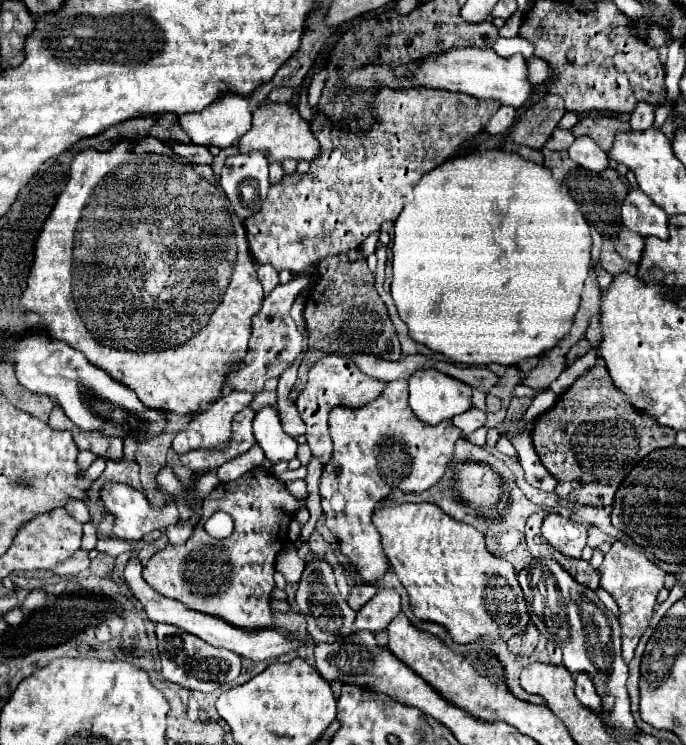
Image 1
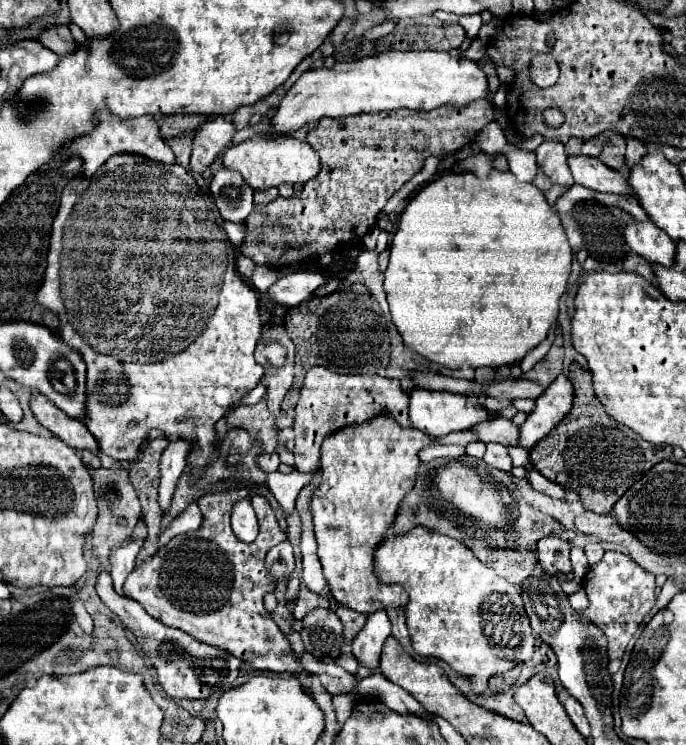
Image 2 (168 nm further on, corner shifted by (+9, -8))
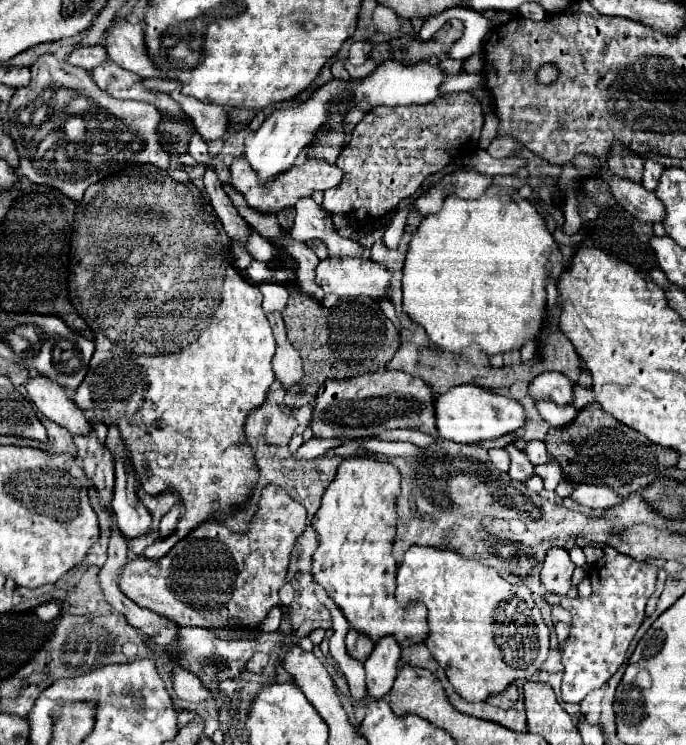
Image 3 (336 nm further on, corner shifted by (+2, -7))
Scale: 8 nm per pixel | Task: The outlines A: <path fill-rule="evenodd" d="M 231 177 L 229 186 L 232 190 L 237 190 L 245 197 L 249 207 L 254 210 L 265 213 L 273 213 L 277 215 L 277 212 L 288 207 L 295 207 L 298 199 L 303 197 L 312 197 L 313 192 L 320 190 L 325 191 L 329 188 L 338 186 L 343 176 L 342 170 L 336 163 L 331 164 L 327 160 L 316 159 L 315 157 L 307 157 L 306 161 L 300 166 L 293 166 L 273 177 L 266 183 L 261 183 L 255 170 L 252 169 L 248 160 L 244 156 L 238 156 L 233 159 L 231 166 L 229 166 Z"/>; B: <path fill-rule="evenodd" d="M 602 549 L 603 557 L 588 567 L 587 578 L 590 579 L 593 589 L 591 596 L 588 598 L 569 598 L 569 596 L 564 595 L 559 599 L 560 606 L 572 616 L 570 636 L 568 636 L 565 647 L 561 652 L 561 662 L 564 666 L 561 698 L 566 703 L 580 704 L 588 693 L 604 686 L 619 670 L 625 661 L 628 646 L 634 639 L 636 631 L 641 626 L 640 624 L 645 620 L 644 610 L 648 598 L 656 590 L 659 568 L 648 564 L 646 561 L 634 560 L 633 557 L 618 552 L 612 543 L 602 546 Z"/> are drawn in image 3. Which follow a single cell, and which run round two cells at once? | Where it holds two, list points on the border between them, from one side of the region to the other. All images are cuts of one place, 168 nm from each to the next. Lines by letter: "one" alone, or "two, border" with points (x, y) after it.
A: one
B: one

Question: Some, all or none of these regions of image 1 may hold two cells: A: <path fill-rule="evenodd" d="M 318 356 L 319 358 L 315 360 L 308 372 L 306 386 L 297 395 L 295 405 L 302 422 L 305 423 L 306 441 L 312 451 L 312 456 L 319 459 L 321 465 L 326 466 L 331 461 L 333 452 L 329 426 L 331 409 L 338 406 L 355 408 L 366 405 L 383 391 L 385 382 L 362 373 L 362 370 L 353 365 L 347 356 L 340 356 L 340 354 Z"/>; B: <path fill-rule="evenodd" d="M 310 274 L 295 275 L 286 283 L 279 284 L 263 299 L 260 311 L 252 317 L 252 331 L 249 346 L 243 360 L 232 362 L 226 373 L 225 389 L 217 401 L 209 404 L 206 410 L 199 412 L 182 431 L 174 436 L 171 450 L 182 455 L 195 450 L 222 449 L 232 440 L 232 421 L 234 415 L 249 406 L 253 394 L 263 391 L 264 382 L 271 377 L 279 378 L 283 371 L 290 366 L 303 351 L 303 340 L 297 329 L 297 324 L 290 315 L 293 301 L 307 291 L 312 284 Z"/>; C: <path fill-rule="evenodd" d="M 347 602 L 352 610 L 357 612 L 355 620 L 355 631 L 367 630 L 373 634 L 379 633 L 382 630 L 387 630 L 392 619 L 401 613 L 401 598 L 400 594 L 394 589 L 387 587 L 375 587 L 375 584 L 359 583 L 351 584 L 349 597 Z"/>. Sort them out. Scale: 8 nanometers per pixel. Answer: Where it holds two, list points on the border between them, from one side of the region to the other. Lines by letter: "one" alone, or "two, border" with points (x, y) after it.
A: one
B: two, border (225, 390), (247, 391), (252, 394)
C: two, border (377, 588), (374, 594), (356, 611)

